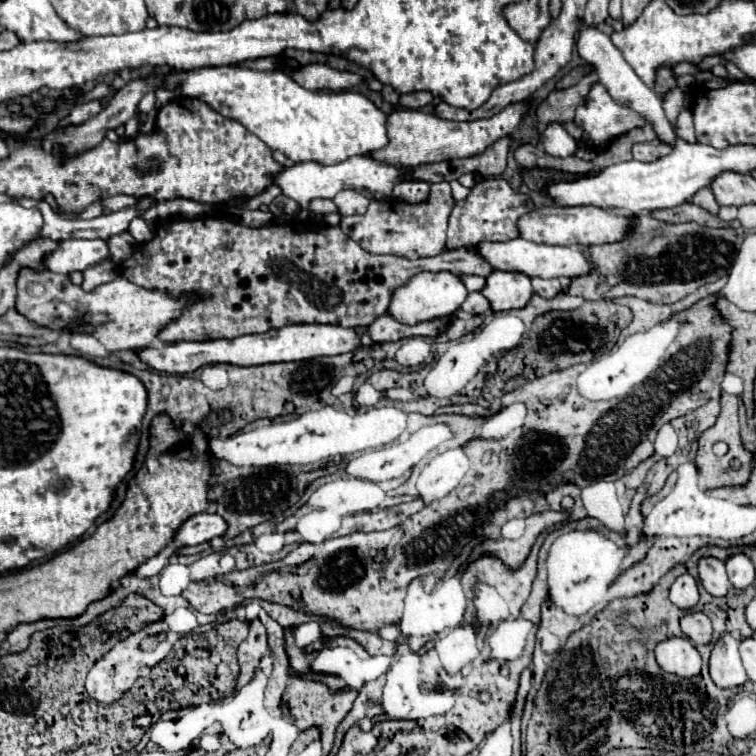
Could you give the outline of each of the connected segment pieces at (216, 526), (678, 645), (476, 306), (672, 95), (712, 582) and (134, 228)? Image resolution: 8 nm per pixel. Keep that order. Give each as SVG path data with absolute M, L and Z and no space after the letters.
M201 512L201 514L191 516L179 526L179 530L173 536L173 544L177 548L195 546L201 542L209 542L215 536L223 536L225 530L227 530L227 524L219 514Z
M671 636L661 640L655 648L655 658L661 670L677 674L681 678L691 678L701 670L701 656L695 650L693 642L687 638Z
M469 292L469 296L467 296L467 300L463 302L463 306L461 306L461 310L463 312L469 312L469 314L491 314L491 306L489 306L489 302L487 302L487 298L481 294L481 292Z
M679 88L671 90L669 94L665 94L663 98L663 108L665 108L665 114L667 114L667 120L671 122L671 126L675 128L675 122L677 122L677 116L679 112L683 110L683 92Z
M701 558L699 560L699 580L703 588L713 596L725 596L729 590L729 578L725 572L725 562L717 558Z
M139 216L131 220L127 232L137 240L137 244L145 244L145 242L149 242L149 240L153 238L153 230L151 230L151 226L149 226L143 218L139 218Z

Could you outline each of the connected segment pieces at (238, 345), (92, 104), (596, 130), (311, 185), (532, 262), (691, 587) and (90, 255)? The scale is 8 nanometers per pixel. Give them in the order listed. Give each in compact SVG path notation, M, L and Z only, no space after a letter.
M293 324L283 328L273 328L263 334L247 334L237 338L221 338L221 340L205 340L205 342L173 342L163 348L139 348L135 350L143 364L157 372L167 374L191 374L197 368L209 364L239 364L239 366L255 366L255 364L273 364L273 362L293 362L293 360L311 360L317 356L333 356L343 352L353 352L361 346L359 336L353 328L341 328L331 324Z
M89 100L89 102L83 102L83 104L77 104L71 114L67 118L63 118L59 122L59 126L67 126L67 124L81 124L89 118L93 118L95 114L99 114L101 110L101 100Z
M595 82L591 86L591 92L587 94L587 100L583 100L583 104L579 104L579 108L575 110L575 124L579 124L579 128L583 128L583 132L587 132L587 136L583 136L583 140L579 140L581 146L585 146L589 150L605 150L615 138L625 136L633 128L641 128L645 124L645 118L639 116L639 112L629 108L627 104L619 104L619 102L611 100L611 94L607 92L607 88L603 88L601 82Z
M353 156L353 158L347 158L343 164L333 164L333 166L325 166L319 162L299 162L293 166L285 166L281 172L271 176L271 180L275 186L283 190L285 196L293 198L301 208L307 208L311 200L335 198L341 190L347 190L347 188L363 192L369 200L387 200L391 198L393 186L401 182L403 172L405 168L381 164L373 160L371 156Z
M523 238L499 242L499 244L479 244L479 252L487 256L487 264L491 264L493 270L503 272L521 272L529 278L575 278L591 272L591 264L583 254L583 248L567 248L567 246L547 246L547 244L535 244Z
M683 574L679 576L669 590L669 600L679 606L681 610L691 610L697 600L699 600L699 592L697 592L697 582L691 574Z
M61 240L57 250L45 254L43 266L55 274L71 274L109 258L105 240Z

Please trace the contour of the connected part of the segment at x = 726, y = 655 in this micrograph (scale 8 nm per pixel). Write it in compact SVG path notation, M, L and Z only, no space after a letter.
M731 632L721 634L721 638L713 646L709 658L709 674L719 688L741 686L747 680L737 648L739 648L739 640Z

